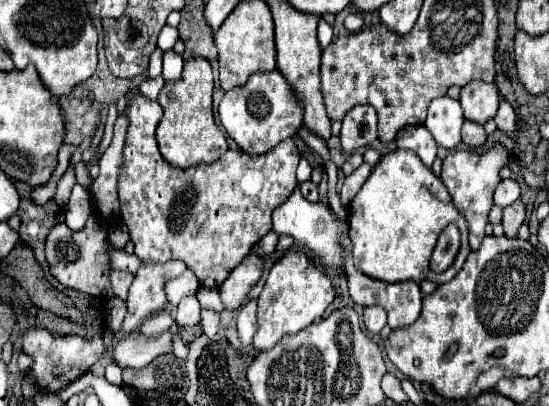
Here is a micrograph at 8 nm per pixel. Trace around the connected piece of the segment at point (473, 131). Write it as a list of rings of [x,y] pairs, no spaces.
[[[465,120],[461,134],[463,134],[463,142],[465,142],[469,148],[481,146],[481,144],[485,142],[485,138],[487,138],[487,132],[483,130],[483,126],[481,126],[481,124],[475,124],[475,122],[471,122],[471,120]]]

